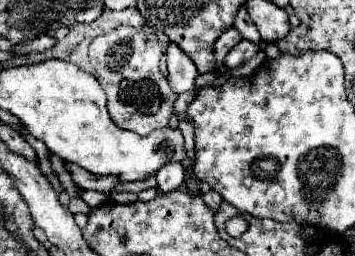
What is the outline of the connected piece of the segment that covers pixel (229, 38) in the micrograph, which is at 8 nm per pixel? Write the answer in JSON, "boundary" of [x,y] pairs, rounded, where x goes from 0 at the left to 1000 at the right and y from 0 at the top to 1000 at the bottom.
{"boundary":[[[662,109],[634,117],[634,125],[617,141],[617,156],[606,164],[606,234],[611,234],[611,250],[628,250],[639,203],[645,203],[662,172],[673,172],[679,156],[685,156],[685,148],[679,148],[679,133],[673,133]]]}

